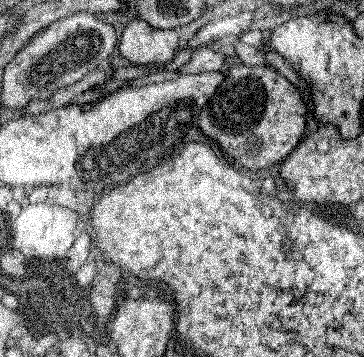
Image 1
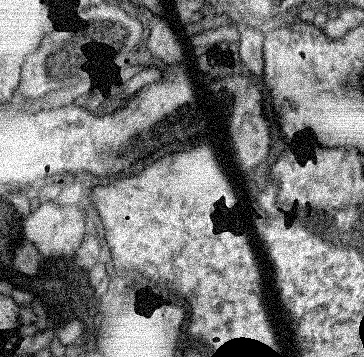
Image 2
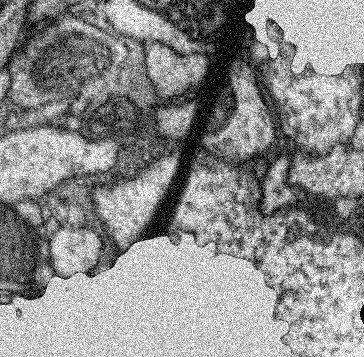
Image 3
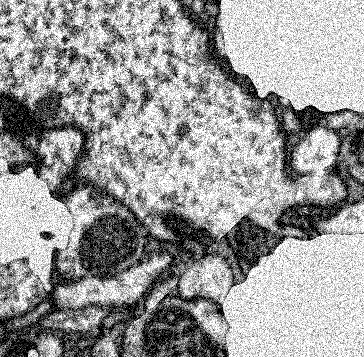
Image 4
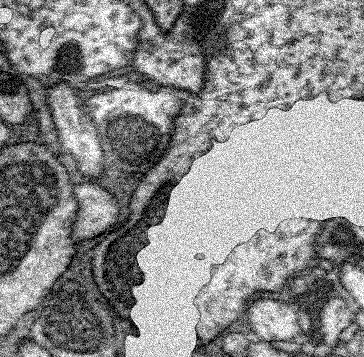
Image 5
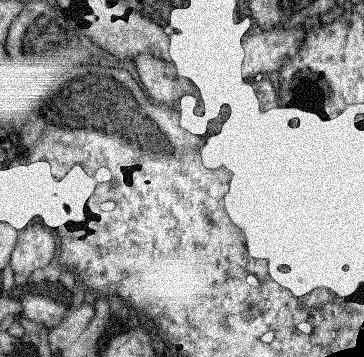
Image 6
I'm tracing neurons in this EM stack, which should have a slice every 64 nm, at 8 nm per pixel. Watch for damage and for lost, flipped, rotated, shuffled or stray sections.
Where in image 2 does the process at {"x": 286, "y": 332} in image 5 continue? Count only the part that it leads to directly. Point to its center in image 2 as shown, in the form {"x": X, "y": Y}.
{"x": 57, "y": 231}

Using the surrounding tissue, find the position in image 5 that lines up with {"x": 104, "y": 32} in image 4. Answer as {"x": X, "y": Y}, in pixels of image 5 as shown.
{"x": 306, "y": 79}

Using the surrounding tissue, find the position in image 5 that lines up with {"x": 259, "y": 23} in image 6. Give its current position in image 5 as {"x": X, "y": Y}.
{"x": 35, "y": 114}

